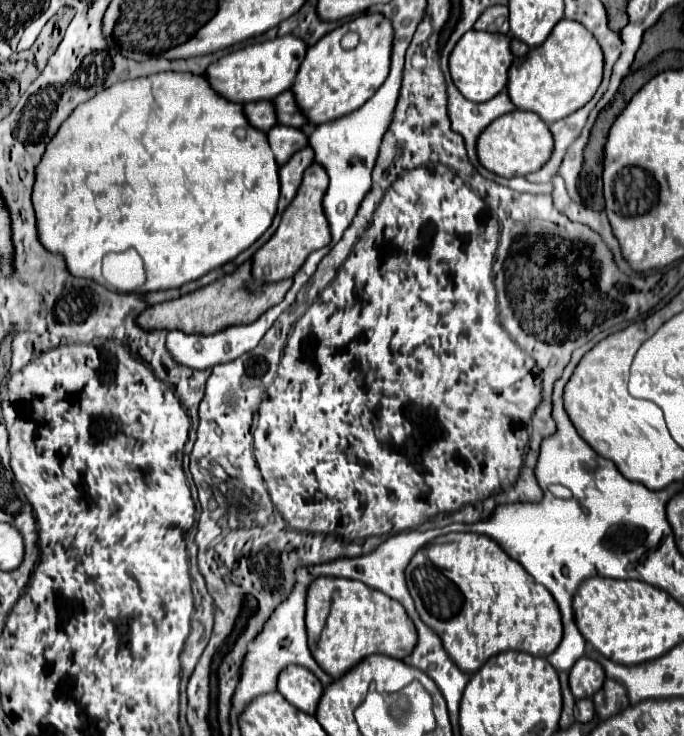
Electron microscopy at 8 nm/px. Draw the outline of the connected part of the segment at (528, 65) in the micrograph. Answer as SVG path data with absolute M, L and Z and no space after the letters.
M561 19L549 33L543 45L529 49L529 53L509 67L507 95L511 103L521 111L537 113L547 125L559 121L579 107L583 107L597 91L603 79L601 47L593 41L593 35L577 21Z

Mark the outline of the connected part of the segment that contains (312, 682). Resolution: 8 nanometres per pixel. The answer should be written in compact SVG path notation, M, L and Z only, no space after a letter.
M287 665L277 677L277 691L291 705L313 715L323 695L323 685L317 681L317 677L309 669L301 665Z

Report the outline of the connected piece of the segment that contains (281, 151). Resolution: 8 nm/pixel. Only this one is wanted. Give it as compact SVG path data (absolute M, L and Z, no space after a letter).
M273 125L273 129L267 131L267 139L279 167L285 165L285 161L289 161L297 149L303 149L307 145L307 137L299 129L289 129L283 125Z

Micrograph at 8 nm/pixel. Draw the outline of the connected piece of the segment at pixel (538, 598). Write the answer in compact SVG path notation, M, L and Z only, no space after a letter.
M447 533L433 541L437 543L429 543L413 555L405 569L405 581L421 621L441 637L447 655L461 671L475 673L489 657L509 649L525 651L535 657L547 657L557 649L563 637L563 625L553 595L543 585L535 583L493 539L479 533Z

